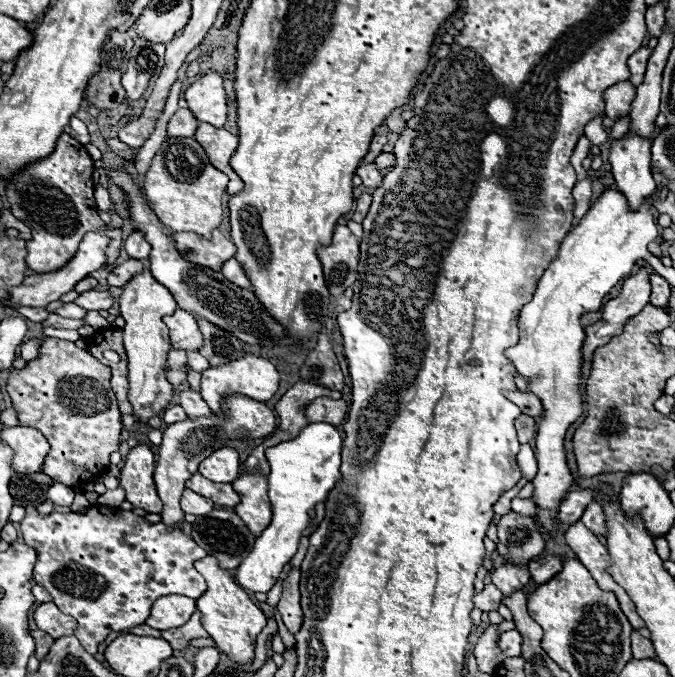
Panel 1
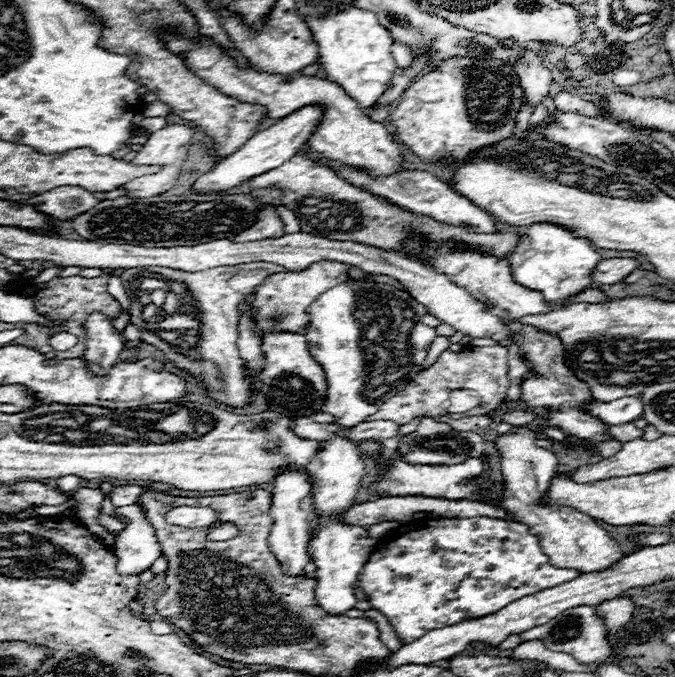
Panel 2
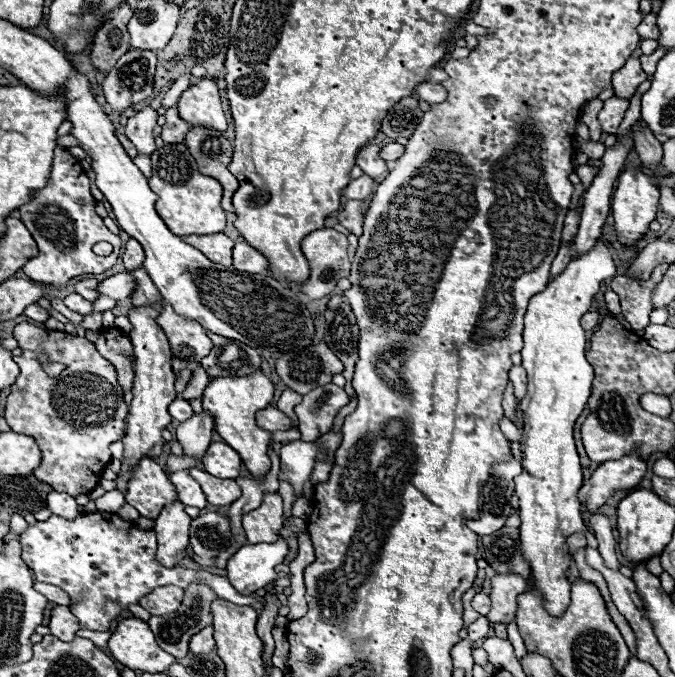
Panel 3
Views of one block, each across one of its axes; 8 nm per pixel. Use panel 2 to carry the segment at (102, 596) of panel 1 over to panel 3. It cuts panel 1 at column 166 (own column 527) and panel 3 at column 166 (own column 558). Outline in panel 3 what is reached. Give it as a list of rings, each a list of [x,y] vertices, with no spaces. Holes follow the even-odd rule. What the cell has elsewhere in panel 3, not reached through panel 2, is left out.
[[[78,514],[74,520],[50,516],[46,522],[28,526],[28,530],[20,534],[20,542],[22,558],[32,568],[34,578],[38,582],[60,586],[68,592],[70,610],[78,616],[80,628],[86,630],[106,632],[110,622],[126,610],[128,604],[136,604],[142,596],[166,584],[186,588],[196,580],[204,580],[218,594],[218,598],[238,606],[251,606],[257,602],[254,596],[238,594],[224,576],[180,566],[164,568],[154,560],[156,534],[152,530],[138,530],[134,522],[124,522],[116,514]]]

